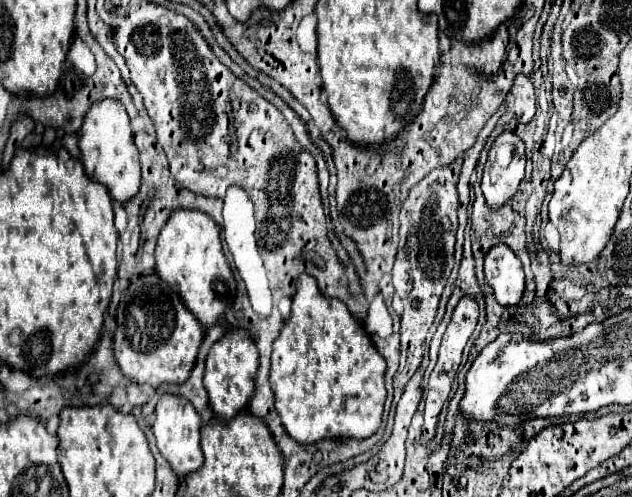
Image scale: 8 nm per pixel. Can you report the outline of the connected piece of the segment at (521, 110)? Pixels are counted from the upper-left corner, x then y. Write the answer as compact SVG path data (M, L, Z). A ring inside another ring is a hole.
M513 87L511 89L515 115L521 123L529 123L535 115L535 89L533 87Z

